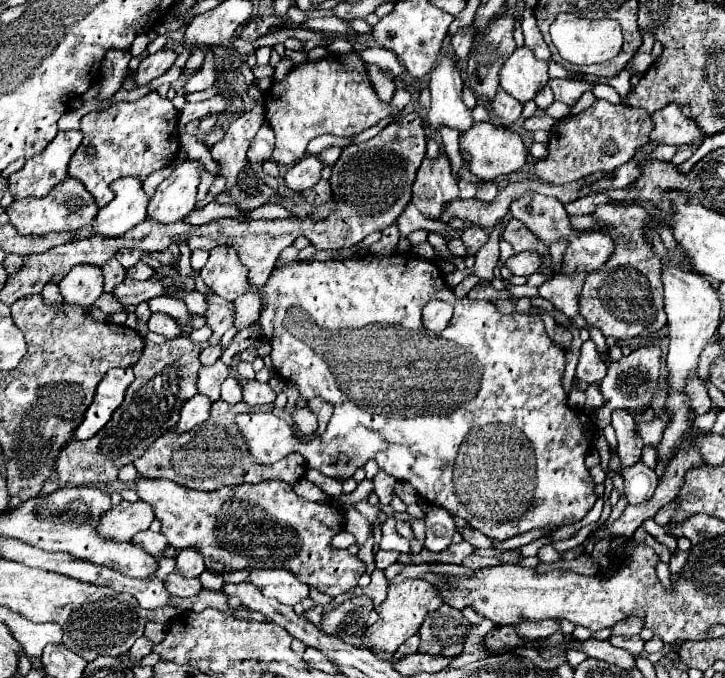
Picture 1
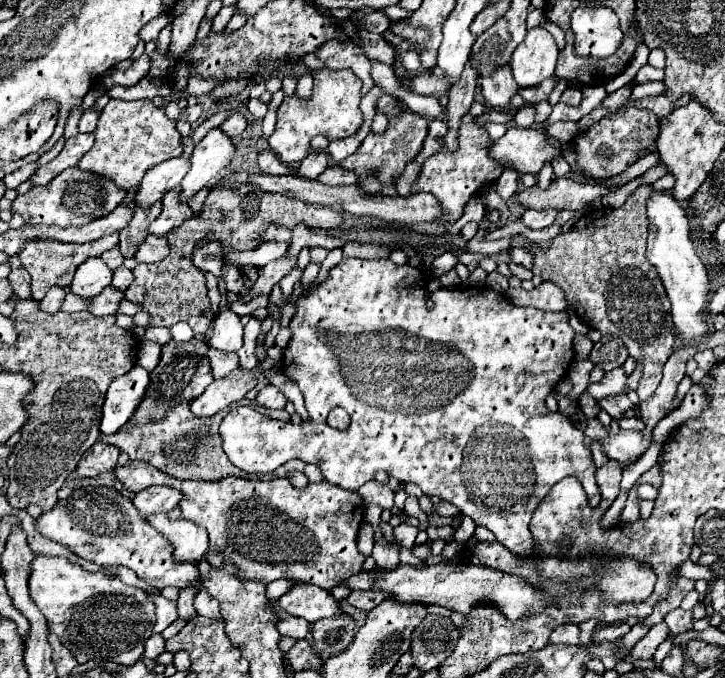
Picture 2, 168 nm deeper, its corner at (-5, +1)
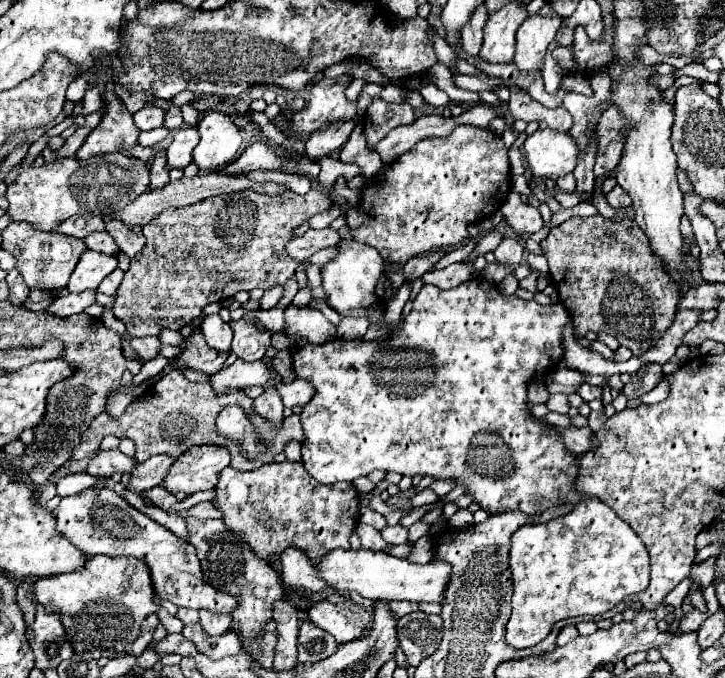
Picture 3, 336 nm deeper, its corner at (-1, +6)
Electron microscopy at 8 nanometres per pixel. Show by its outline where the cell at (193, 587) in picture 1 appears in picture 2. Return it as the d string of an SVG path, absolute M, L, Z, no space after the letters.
M200 588L196 598L194 598L194 608L198 614L208 616L208 618L220 618L220 608L218 608L218 600L214 600L206 588Z

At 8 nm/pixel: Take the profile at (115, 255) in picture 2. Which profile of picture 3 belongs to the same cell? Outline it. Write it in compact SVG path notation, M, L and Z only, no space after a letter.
M94 231L84 239L86 247L104 255L114 255L118 253L118 245L114 243L114 239L110 239L110 235L106 231Z

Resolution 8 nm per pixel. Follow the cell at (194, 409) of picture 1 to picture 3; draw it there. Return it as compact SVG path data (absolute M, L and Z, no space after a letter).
M236 359L230 367L220 369L216 375L212 375L212 387L218 393L224 393L226 389L244 389L250 385L264 385L270 379L270 369L264 361L242 361Z

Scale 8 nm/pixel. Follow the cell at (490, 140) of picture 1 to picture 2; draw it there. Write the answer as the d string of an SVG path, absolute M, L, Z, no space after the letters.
M510 126L502 138L490 144L488 152L504 168L514 168L518 174L538 174L544 162L560 154L560 148L548 144L544 130Z

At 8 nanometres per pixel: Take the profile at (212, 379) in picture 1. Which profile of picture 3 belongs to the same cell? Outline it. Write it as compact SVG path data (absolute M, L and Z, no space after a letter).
M206 315L202 319L202 335L210 347L224 353L230 349L232 343L232 331L226 321L222 321L220 315Z

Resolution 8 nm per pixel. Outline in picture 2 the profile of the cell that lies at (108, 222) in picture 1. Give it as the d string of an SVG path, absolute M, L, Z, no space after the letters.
M184 156L166 160L156 168L146 170L146 176L142 178L142 182L134 192L132 204L142 210L148 210L154 202L160 202L168 190L180 184L186 170L188 170L188 158Z

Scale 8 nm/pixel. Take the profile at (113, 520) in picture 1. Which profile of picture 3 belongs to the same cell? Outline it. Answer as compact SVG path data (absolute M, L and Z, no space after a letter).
M214 445L190 447L174 461L170 473L162 481L162 487L172 495L174 493L192 495L204 489L214 489L220 471L228 465L230 465L230 451L226 447L214 447Z

